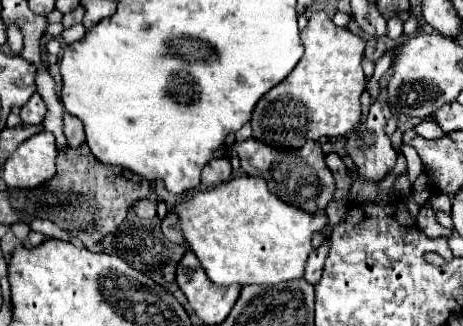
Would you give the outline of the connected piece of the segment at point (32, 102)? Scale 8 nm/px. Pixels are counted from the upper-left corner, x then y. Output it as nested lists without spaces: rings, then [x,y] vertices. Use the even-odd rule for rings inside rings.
[[[35,92],[29,98],[29,102],[25,106],[21,106],[21,114],[19,116],[21,116],[23,124],[41,124],[43,118],[45,118],[45,114],[47,114],[47,106],[41,100],[41,96]]]

